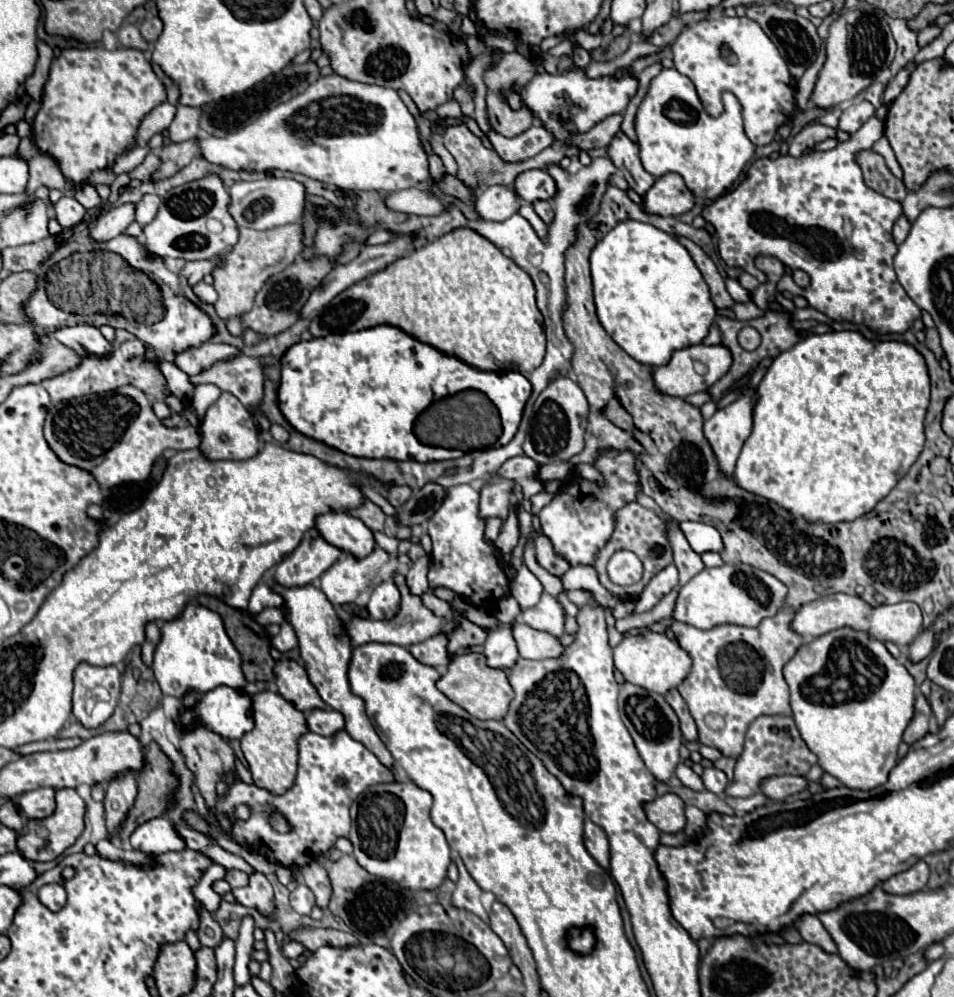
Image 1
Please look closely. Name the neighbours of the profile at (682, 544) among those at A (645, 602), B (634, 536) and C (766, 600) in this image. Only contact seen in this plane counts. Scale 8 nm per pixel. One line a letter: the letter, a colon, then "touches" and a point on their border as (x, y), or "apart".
A: touches (678, 573)
B: touches (670, 543)
C: touches (691, 578)

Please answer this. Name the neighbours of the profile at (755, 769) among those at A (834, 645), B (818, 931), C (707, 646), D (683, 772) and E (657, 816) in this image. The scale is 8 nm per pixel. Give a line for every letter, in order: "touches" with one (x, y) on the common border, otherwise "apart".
A: touches (803, 739)
B: apart
C: touches (752, 721)
D: apart
E: apart

